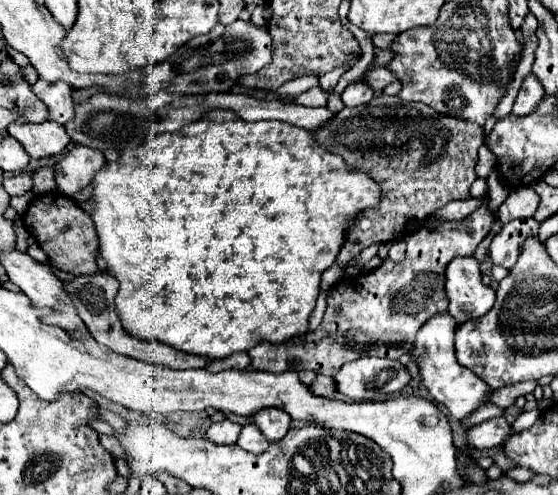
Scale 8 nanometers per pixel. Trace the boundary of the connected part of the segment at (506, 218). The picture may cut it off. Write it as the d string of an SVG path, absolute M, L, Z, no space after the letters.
M531 187L513 189L505 203L499 207L497 218L503 225L517 217L531 217L538 208L539 196Z

